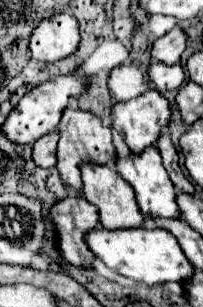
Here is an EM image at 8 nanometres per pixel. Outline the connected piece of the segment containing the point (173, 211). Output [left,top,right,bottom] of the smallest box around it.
[115,146,181,218]

